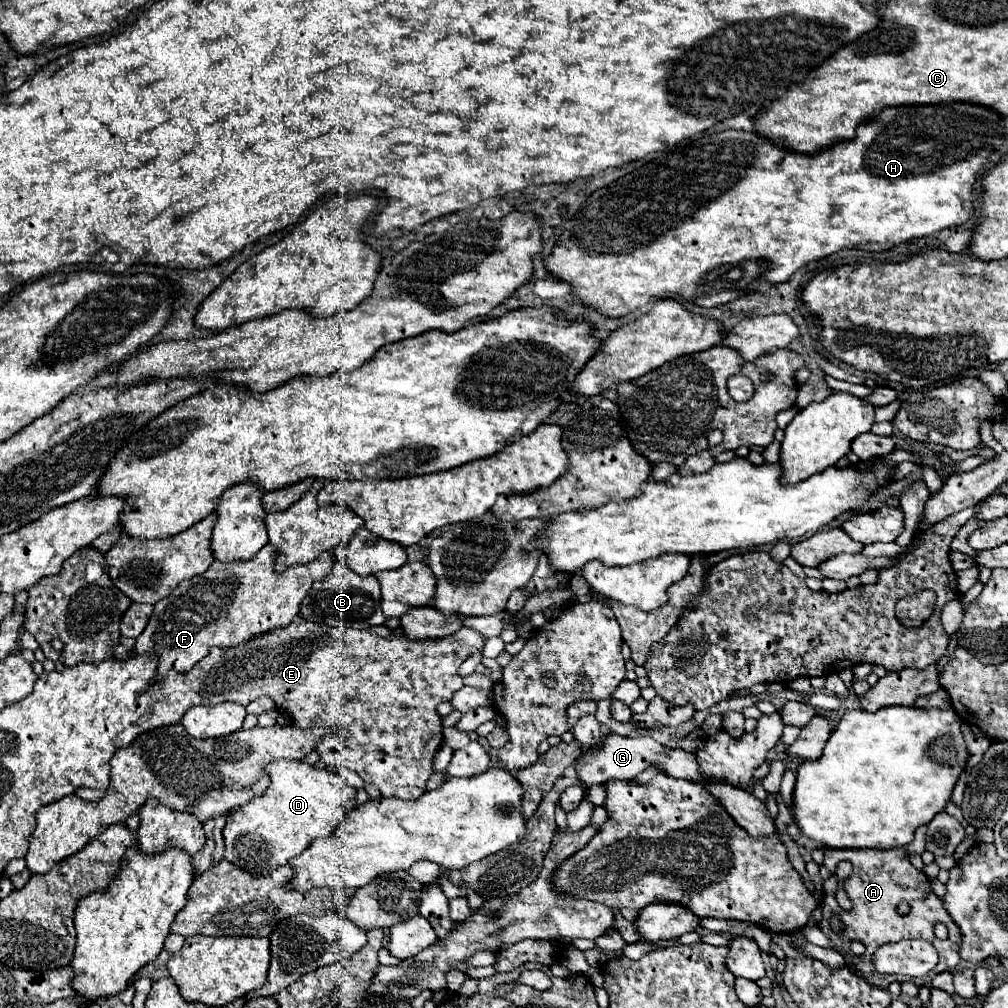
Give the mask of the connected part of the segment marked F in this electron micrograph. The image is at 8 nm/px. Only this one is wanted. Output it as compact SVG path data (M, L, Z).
M273 544L263 546L251 560L237 560L235 564L221 564L221 560L215 560L207 572L181 582L171 592L171 596L159 600L155 604L149 624L143 630L143 634L137 638L137 644L133 650L139 654L143 654L143 652L159 654L157 680L163 680L169 670L187 672L193 664L197 664L201 658L207 656L209 646L219 646L219 648L237 646L237 644L249 640L251 636L257 636L261 632L289 624L297 616L299 604L307 596L309 588L317 580L323 580L331 572L333 562L337 562L337 556L333 556L333 550L329 550L329 552L321 554L315 562L295 564L291 568L285 568L283 572L277 572L273 568Z

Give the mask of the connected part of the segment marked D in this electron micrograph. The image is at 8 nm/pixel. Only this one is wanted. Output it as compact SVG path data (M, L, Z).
M273 760L265 766L271 778L263 796L249 800L227 818L223 828L225 860L251 874L267 874L299 856L315 838L327 838L355 804L357 790L331 770L317 770L303 760Z

